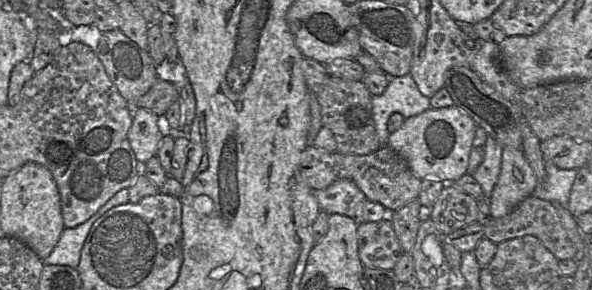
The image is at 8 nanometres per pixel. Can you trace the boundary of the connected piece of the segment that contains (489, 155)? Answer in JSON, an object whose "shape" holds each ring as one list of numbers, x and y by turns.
{"shape":[[492,136,486,140,486,152,482,163,473,173,473,177,482,187,486,200,492,195,492,191,501,172,503,146]]}

